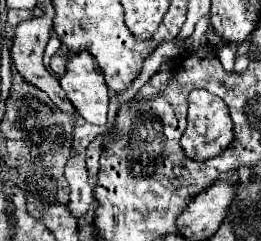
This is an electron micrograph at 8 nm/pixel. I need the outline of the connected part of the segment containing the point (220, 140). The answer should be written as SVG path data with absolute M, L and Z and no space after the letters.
M194 89L188 95L188 127L180 139L180 147L192 161L206 161L220 155L232 141L232 121L226 103L208 93L206 89Z

